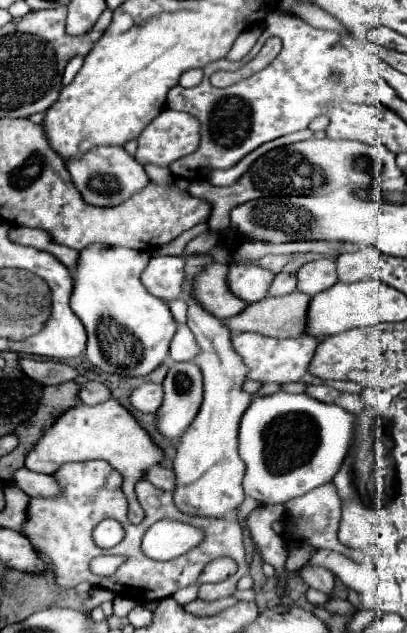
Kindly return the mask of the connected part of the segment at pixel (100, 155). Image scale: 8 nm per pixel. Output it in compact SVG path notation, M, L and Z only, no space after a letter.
M116 145L92 147L82 157L68 159L66 165L68 165L68 171L74 179L74 185L82 193L84 201L98 205L98 207L120 205L126 199L130 199L136 191L140 191L142 187L148 185L148 175L144 171L144 167L132 155L128 155L124 151L124 147L116 147Z

